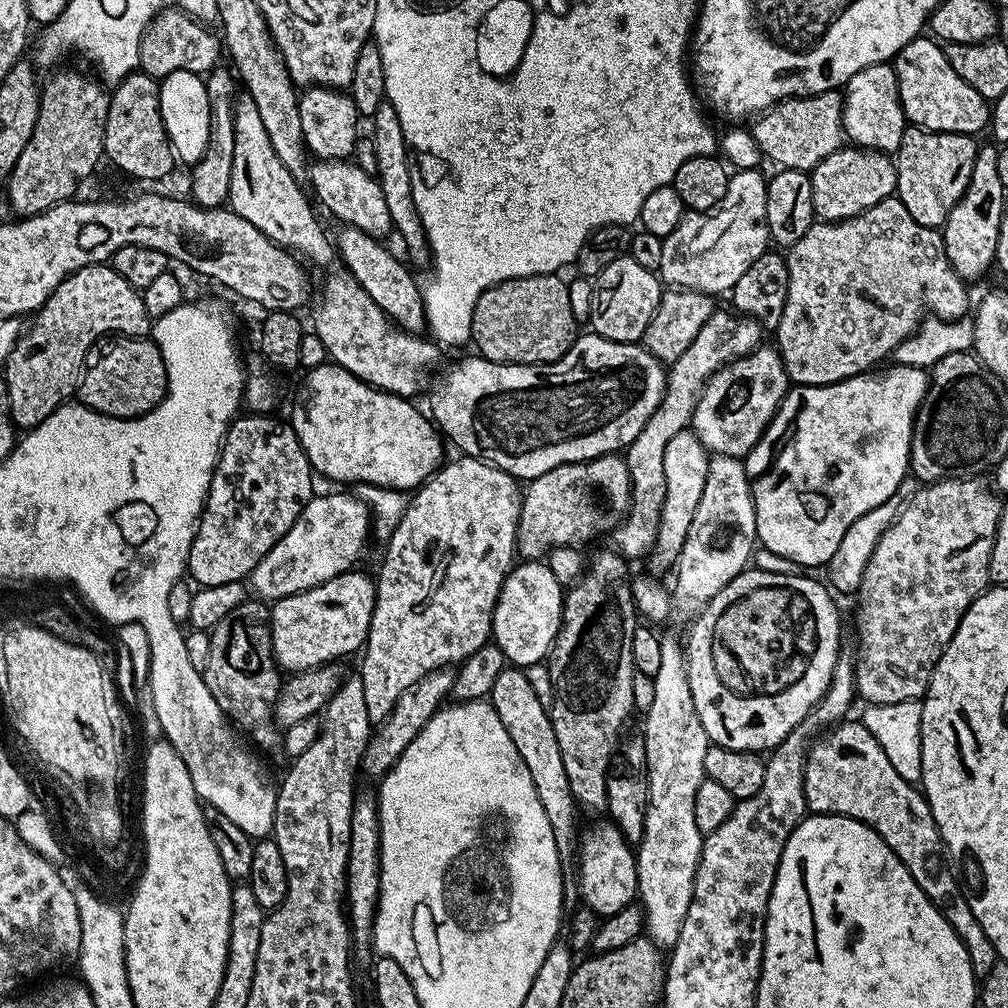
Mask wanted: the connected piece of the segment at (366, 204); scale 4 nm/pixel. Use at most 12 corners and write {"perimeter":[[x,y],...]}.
{"perimeter":[[317,159],[311,191],[341,225],[393,231],[376,176],[351,159]]}

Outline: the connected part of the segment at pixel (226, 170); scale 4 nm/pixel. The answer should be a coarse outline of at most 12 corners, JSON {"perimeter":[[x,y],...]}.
{"perimeter":[[227,67],[207,73],[210,138],[191,165],[191,199],[227,201],[234,166],[234,97]]}

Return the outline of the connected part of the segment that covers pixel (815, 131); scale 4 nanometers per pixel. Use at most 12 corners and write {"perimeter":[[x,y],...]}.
{"perimeter":[[839,91],[755,117],[761,153],[808,172],[845,143]]}

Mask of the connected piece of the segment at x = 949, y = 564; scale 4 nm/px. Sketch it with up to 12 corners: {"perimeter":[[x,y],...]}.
{"perimeter":[[917,487],[856,608],[856,694],[920,700],[989,587],[1002,500]]}

